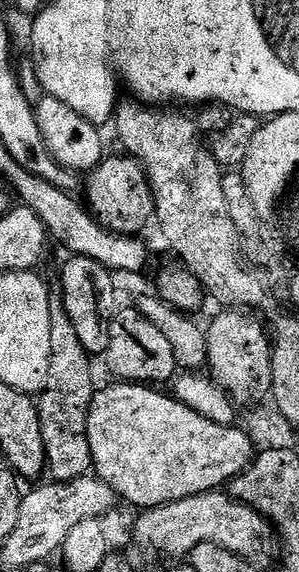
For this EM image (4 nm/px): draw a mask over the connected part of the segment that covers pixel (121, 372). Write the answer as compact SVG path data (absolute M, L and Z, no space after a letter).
M136 307L118 308L109 325L109 342L107 351L103 354L105 365L114 373L121 383L136 383L150 387L160 386L160 381L172 382L178 376L179 370L175 351L171 351L171 343L167 343L163 331L151 323Z

